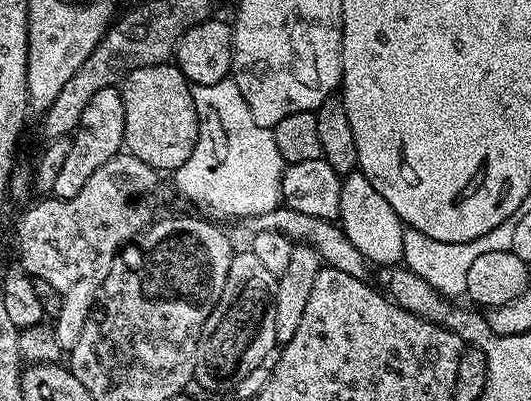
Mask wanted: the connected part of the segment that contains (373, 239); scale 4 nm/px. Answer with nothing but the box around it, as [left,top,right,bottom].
[339,172,406,268]

